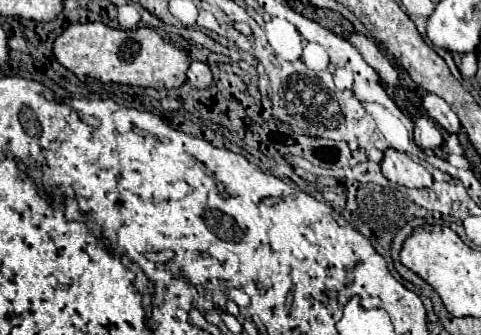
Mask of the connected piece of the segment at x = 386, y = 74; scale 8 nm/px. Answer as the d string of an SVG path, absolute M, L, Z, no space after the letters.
M350 34L348 40L360 50L360 54L364 56L364 60L380 74L380 78L382 78L388 86L398 86L398 84L400 84L400 82L398 82L398 72L394 70L394 66L386 60L386 56L378 50L378 46L376 46L372 40L368 40L368 38L362 36L362 34Z

